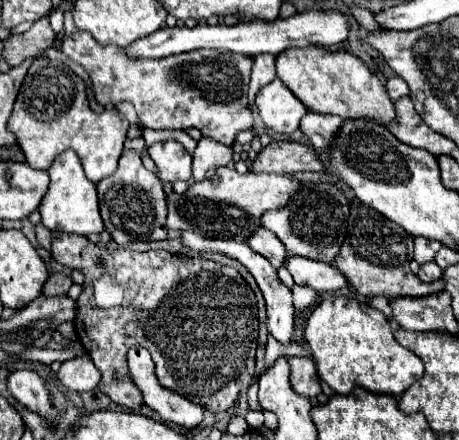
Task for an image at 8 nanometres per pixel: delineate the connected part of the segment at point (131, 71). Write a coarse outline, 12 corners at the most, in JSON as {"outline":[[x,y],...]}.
{"outline":[[88,32],[62,54],[102,106],[232,146],[254,126],[252,58],[136,60]]}

